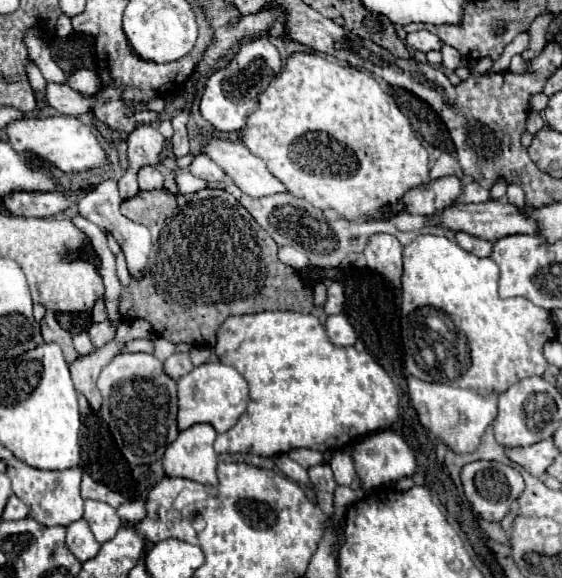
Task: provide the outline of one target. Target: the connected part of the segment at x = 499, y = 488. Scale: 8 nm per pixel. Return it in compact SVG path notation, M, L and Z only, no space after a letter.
M470 462L462 468L460 478L462 478L464 494L472 504L474 512L488 522L500 522L510 510L510 504L524 492L524 478L520 470L500 462Z

